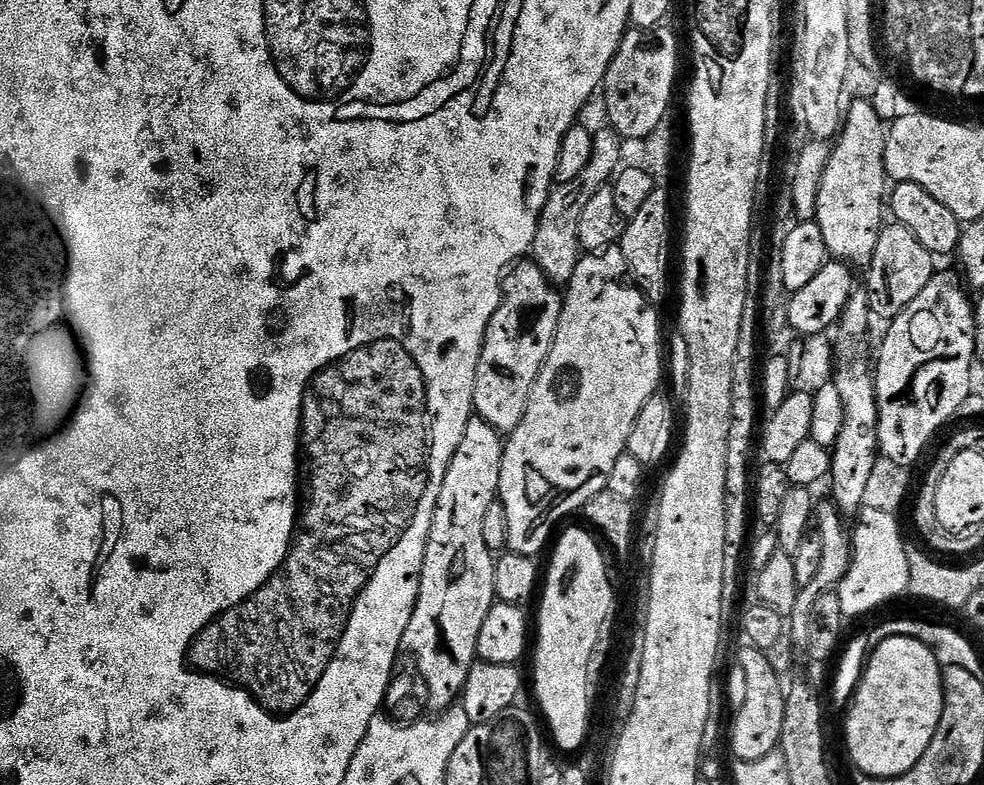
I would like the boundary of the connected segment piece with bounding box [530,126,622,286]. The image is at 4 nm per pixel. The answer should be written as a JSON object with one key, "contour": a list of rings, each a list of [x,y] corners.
{"contour":[[[604,126],[601,132],[597,131],[592,138],[592,153],[578,178],[569,184],[556,184],[548,194],[548,200],[540,217],[536,222],[536,233],[532,242],[531,259],[540,267],[542,274],[546,274],[548,283],[553,286],[567,285],[568,279],[574,274],[582,255],[578,242],[578,218],[582,216],[582,206],[590,200],[600,188],[605,187],[615,177],[621,167],[620,161],[621,137],[612,131],[611,127]]]}

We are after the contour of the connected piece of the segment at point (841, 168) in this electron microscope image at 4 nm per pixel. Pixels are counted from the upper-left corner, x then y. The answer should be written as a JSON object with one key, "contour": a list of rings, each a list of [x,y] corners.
{"contour":[[[871,99],[856,100],[849,108],[847,105],[842,127],[828,153],[814,219],[822,230],[822,238],[826,238],[829,257],[849,266],[868,265],[880,237],[880,219],[886,216],[884,147],[887,141],[886,122],[874,110]]]}

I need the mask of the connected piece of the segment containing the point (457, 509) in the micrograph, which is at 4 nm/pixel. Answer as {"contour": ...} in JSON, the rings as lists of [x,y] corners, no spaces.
{"contour":[[[479,418],[469,419],[468,423],[463,425],[463,428],[462,428],[462,431],[460,434],[460,440],[457,442],[456,449],[454,450],[452,456],[449,456],[446,463],[443,465],[443,468],[445,467],[444,468],[444,477],[441,478],[440,489],[438,489],[436,492],[436,509],[434,509],[432,512],[432,521],[430,521],[428,524],[428,541],[426,541],[424,544],[424,561],[422,561],[421,564],[418,565],[418,571],[420,573],[420,589],[418,590],[418,598],[416,599],[416,605],[414,606],[414,610],[412,611],[412,617],[410,618],[410,622],[408,623],[408,625],[406,626],[406,630],[404,631],[404,643],[403,643],[403,647],[406,649],[406,652],[407,652],[407,648],[408,648],[409,654],[412,655],[414,659],[416,659],[416,668],[418,671],[420,671],[420,676],[421,676],[421,677],[419,676],[419,679],[422,681],[422,684],[423,684],[422,679],[424,679],[424,684],[426,687],[428,687],[428,692],[429,692],[428,700],[430,703],[433,704],[434,707],[436,707],[436,710],[443,710],[446,708],[453,707],[455,700],[452,700],[452,699],[454,699],[455,696],[457,699],[457,697],[459,697],[461,695],[461,693],[463,693],[464,683],[466,682],[466,678],[468,677],[468,669],[472,667],[474,661],[477,659],[476,639],[478,638],[478,630],[482,630],[482,622],[486,618],[486,614],[488,613],[488,611],[490,611],[490,609],[492,609],[493,603],[496,600],[496,591],[494,590],[494,556],[491,556],[491,554],[488,553],[488,544],[486,541],[484,541],[484,519],[487,518],[488,511],[491,510],[492,504],[493,504],[493,508],[494,508],[494,505],[497,503],[497,500],[498,500],[498,498],[497,498],[497,494],[498,494],[497,482],[498,482],[498,478],[500,477],[500,454],[501,454],[501,451],[502,451],[501,433],[497,432],[496,429],[489,426],[489,424],[485,423],[485,421],[482,419],[479,419]]]}

